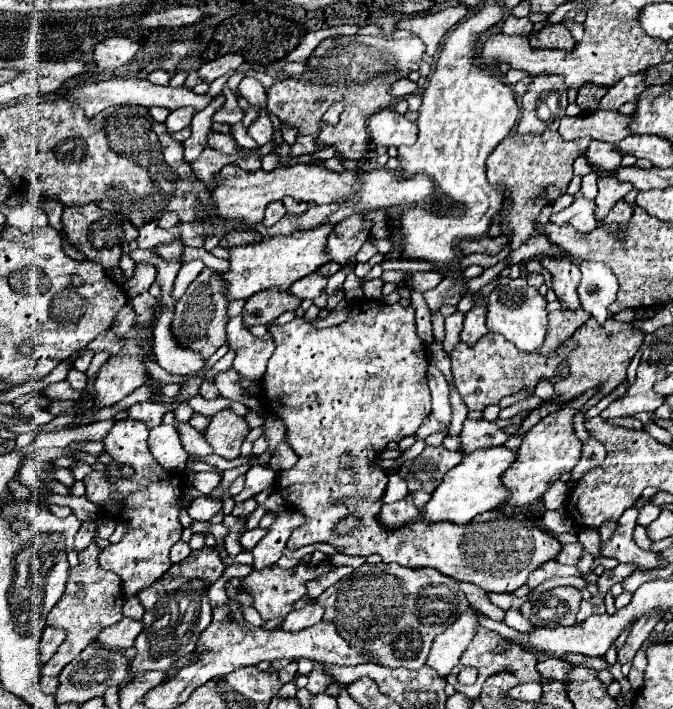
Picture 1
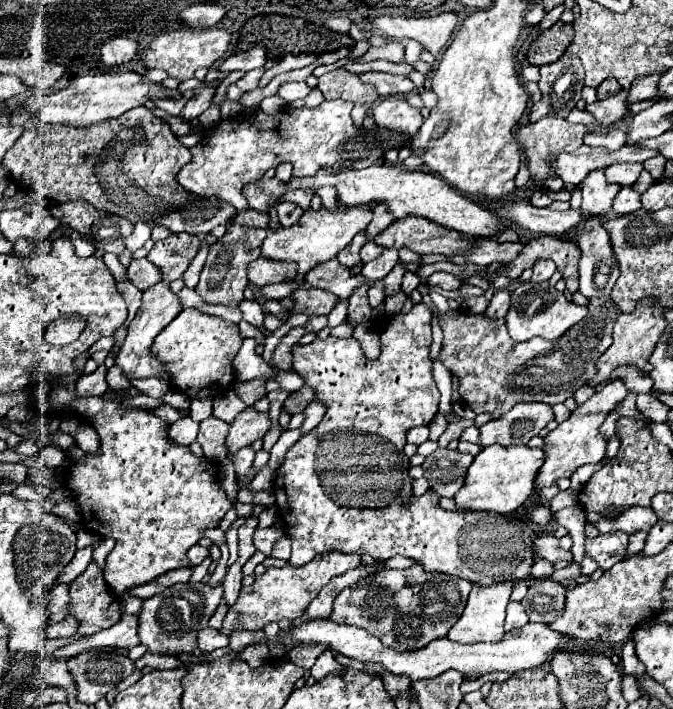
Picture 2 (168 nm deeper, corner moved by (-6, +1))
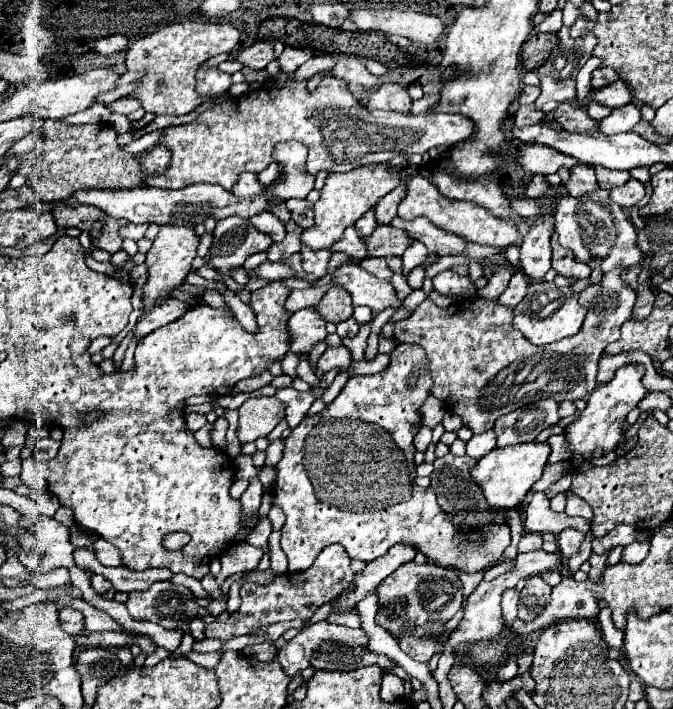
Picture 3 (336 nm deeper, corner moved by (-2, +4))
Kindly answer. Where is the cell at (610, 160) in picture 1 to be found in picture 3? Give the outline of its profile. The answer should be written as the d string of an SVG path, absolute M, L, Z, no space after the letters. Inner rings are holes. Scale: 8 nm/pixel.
M627 104L627 106L621 106L617 110L611 110L609 116L599 120L597 130L605 136L611 136L611 134L617 134L617 132L631 130L639 120L641 120L639 106L637 104Z

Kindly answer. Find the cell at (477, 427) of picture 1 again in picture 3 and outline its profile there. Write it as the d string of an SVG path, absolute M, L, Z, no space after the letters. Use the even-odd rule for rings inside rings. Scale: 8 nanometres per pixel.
M551 398L539 400L527 408L513 410L501 416L493 426L493 432L497 434L497 446L533 442L541 430L553 426L557 420L557 402Z

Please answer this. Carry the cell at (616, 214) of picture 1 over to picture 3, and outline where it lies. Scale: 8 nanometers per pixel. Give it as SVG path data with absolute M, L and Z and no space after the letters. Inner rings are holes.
M631 178L627 184L611 190L611 200L617 202L625 210L631 210L643 196L645 196L645 186L635 178Z

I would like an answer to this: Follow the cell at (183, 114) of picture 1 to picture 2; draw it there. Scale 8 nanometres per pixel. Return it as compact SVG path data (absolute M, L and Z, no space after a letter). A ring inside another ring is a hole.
M211 81L211 83L205 83L205 87L195 89L195 95L187 101L187 105L183 109L183 115L181 115L183 121L191 121L191 119L199 117L205 109L209 109L217 87L219 87L219 81Z

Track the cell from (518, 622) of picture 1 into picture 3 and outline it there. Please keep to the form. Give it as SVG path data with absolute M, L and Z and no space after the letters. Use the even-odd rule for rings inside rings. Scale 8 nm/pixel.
M507 590L503 592L503 620L507 626L511 626L517 620L517 600L519 592L517 590Z

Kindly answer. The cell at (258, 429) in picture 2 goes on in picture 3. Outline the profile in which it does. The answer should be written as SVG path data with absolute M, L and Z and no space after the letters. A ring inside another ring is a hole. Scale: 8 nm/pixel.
M247 398L239 408L237 438L241 444L267 436L285 418L285 406L275 398Z

